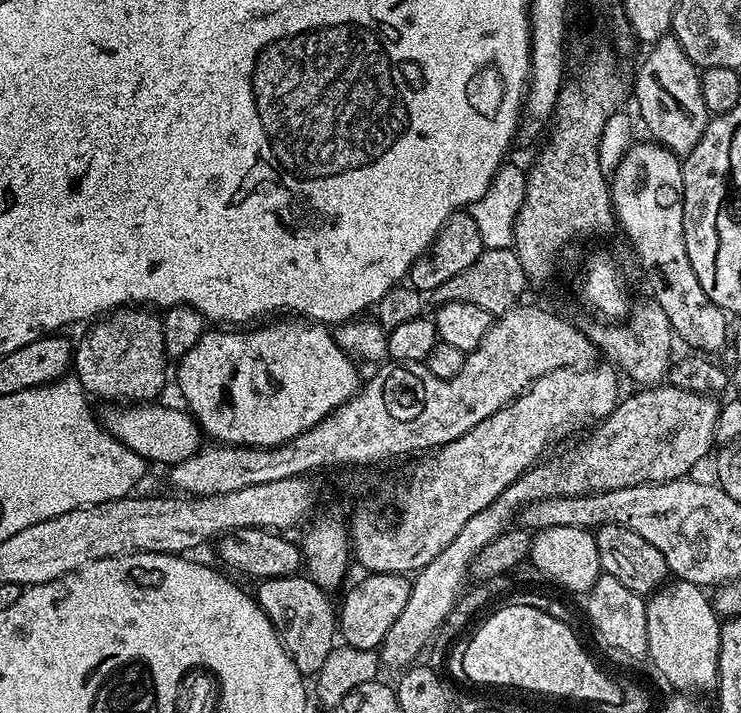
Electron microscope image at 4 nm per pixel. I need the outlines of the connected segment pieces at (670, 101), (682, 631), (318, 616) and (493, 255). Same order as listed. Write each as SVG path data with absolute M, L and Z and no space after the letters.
M671 34L656 41L647 49L647 52L648 57L641 62L640 69L636 72L636 104L640 107L640 116L648 127L647 135L655 143L683 158L690 150L694 150L694 146L698 146L698 138L702 138L710 119L708 107L702 98L700 72L696 65L690 62L690 58L686 58L686 50L682 50L676 37Z
M673 579L649 595L646 603L647 659L676 687L673 689L684 694L709 691L718 674L722 623L709 593L699 584Z
M304 574L261 580L255 586L256 601L280 635L294 666L301 674L319 672L338 640L338 608L334 600L332 604L333 597Z
M485 248L472 265L462 270L462 274L454 274L450 282L442 282L442 286L434 289L430 300L433 300L433 305L436 306L446 302L474 302L474 306L482 306L482 310L486 310L495 318L517 307L521 303L520 295L523 294L524 287L529 287L529 284L528 275L522 270L520 257L512 248Z

